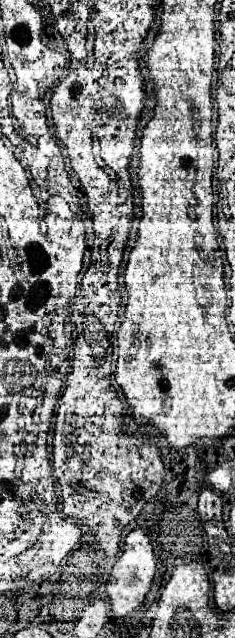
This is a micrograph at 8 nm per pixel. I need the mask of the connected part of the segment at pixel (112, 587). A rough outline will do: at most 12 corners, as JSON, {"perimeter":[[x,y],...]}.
{"perimeter":[[144,528],[126,536],[106,594],[114,616],[136,610],[156,560]]}

